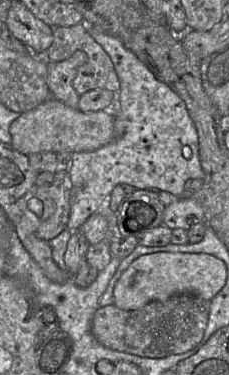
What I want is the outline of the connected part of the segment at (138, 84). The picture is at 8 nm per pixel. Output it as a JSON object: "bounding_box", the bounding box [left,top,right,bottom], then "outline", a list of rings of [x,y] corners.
{"bounding_box":[66,24,204,231],"outline":[[[85,24],[91,36],[110,56],[120,80],[120,89],[117,93],[115,109],[116,137],[107,145],[94,151],[72,153],[72,163],[67,171],[72,183],[72,196],[66,230],[78,231],[86,220],[106,206],[112,190],[118,184],[129,184],[136,189],[166,191],[181,198],[186,190],[187,180],[204,179],[199,156],[198,133],[181,97],[166,83],[159,80],[153,71],[118,38],[94,25]]]}

